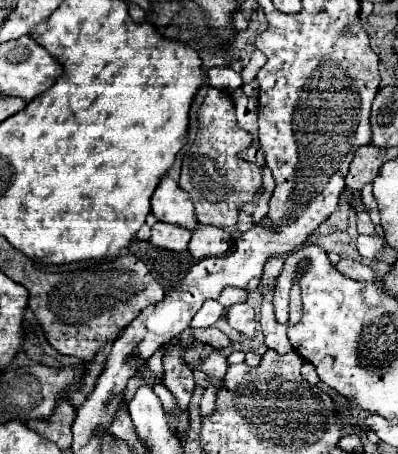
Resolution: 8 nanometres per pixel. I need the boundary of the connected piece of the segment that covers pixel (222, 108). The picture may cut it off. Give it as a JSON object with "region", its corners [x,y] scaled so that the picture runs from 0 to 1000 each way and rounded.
{"region":[[[523,194],[518,220],[497,247],[497,269],[503,282],[492,295],[492,313],[457,352],[452,414],[477,427],[503,493],[528,493],[548,502],[588,498],[603,458],[628,445],[658,410],[653,366],[598,348],[598,330],[623,326],[633,300],[598,278],[578,211],[543,194]]]}

